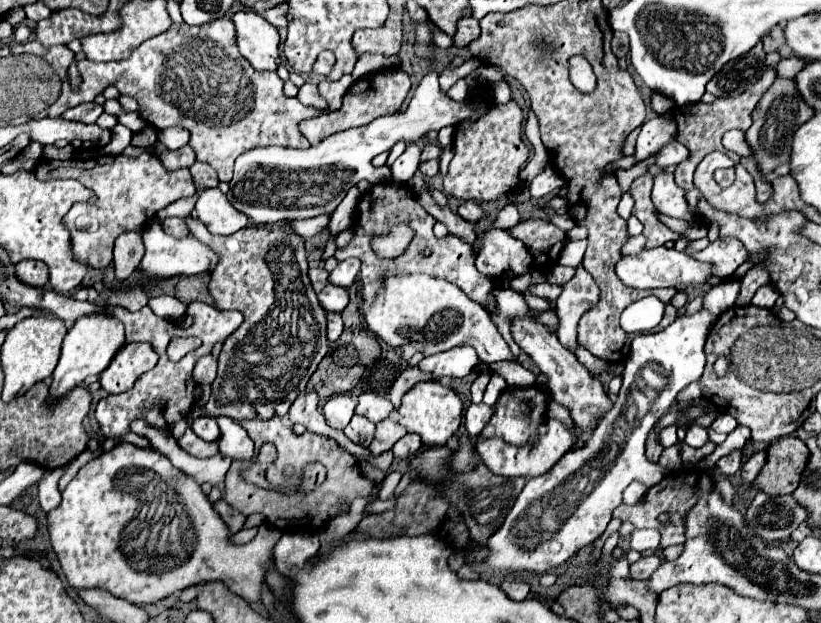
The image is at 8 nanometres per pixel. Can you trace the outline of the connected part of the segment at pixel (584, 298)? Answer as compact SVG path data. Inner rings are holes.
M580 265L576 275L562 287L562 295L556 299L556 313L560 317L558 341L576 353L578 349L578 321L598 301L600 289L592 275Z

